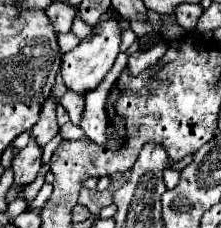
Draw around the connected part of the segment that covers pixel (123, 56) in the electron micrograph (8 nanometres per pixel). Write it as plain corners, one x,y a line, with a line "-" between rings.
120,53
116,57
116,63
112,65
112,69
108,71
106,79
102,81
100,87
96,87
94,91
90,91
84,99
86,99
86,105
84,105
84,111
82,111
82,119
80,119
80,127
86,131
86,135
104,145
104,129
106,129
106,109
104,109
104,103
106,103
106,95
112,87
112,83
118,79
118,75
122,73
122,69
126,67
126,61
128,61
128,53

